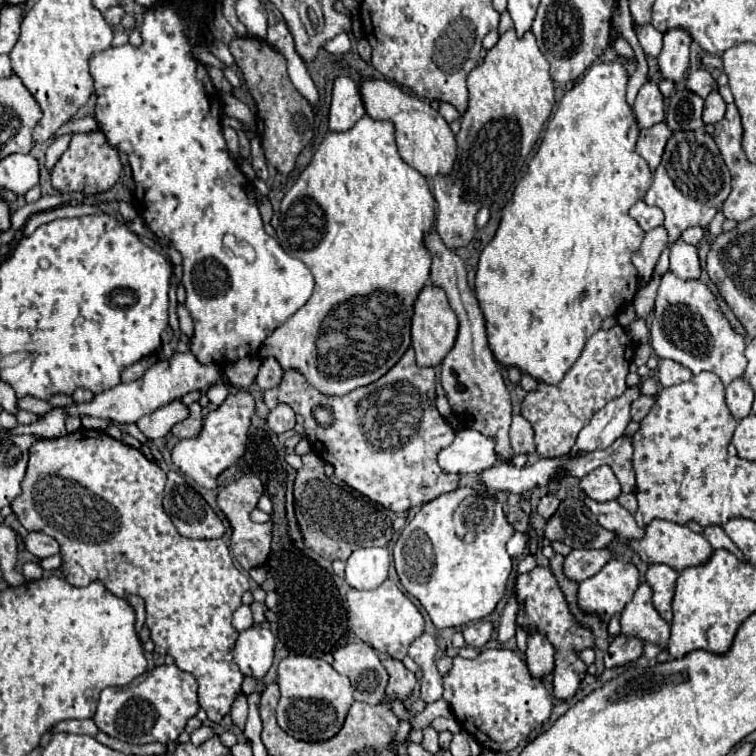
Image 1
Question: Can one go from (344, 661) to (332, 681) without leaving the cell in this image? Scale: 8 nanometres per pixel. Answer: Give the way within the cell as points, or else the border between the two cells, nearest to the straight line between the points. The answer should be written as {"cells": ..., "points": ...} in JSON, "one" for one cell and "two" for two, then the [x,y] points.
{"cells":"two","points":[[332,664],[339,674],[347,676],[351,681],[356,701]]}

